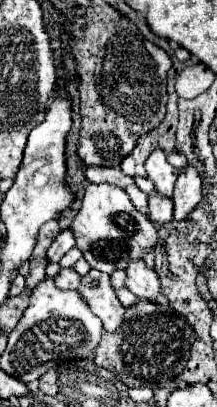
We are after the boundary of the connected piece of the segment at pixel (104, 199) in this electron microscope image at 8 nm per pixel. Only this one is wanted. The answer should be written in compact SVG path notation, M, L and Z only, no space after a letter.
M85 185L85 195L81 209L77 211L71 227L75 235L77 249L83 253L85 261L91 265L91 269L113 273L121 267L121 263L129 263L129 259L141 259L143 253L153 249L157 243L157 229L149 221L147 215L141 215L133 203L129 201L129 195L115 187L115 185Z

